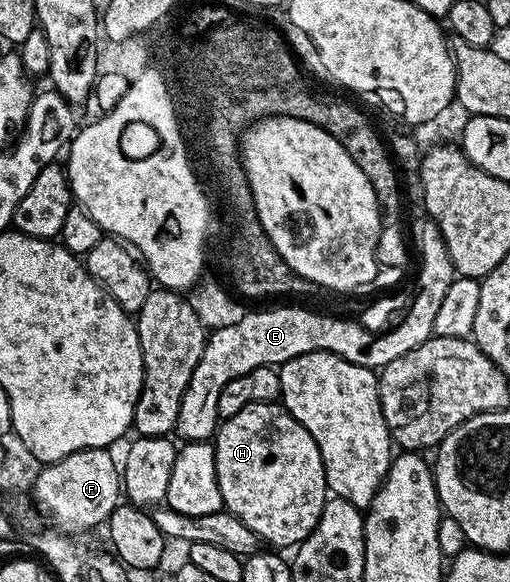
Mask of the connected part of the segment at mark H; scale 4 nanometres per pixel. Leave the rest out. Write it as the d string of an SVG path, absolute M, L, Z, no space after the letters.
M252 403L219 424L212 444L225 512L236 515L267 546L301 545L316 527L328 499L316 439L281 404Z

